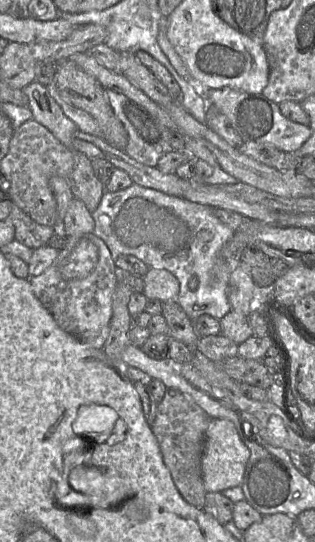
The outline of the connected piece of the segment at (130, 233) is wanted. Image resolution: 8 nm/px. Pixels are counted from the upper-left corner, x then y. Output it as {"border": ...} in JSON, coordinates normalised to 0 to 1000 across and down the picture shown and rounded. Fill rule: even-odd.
{"border":[[[422,338],[413,345],[371,354],[333,352],[311,384],[292,393],[302,410],[295,430],[330,445],[362,480],[381,470],[419,470],[476,494],[543,502],[571,524],[559,559],[613,594],[616,603],[616,592],[644,579],[702,590],[737,572],[724,552],[724,526],[743,487],[698,487],[695,469],[746,426],[679,395],[679,384],[695,382],[606,373],[578,363],[543,362]],[[610,509],[629,513],[629,530],[616,537],[597,526]]]}

